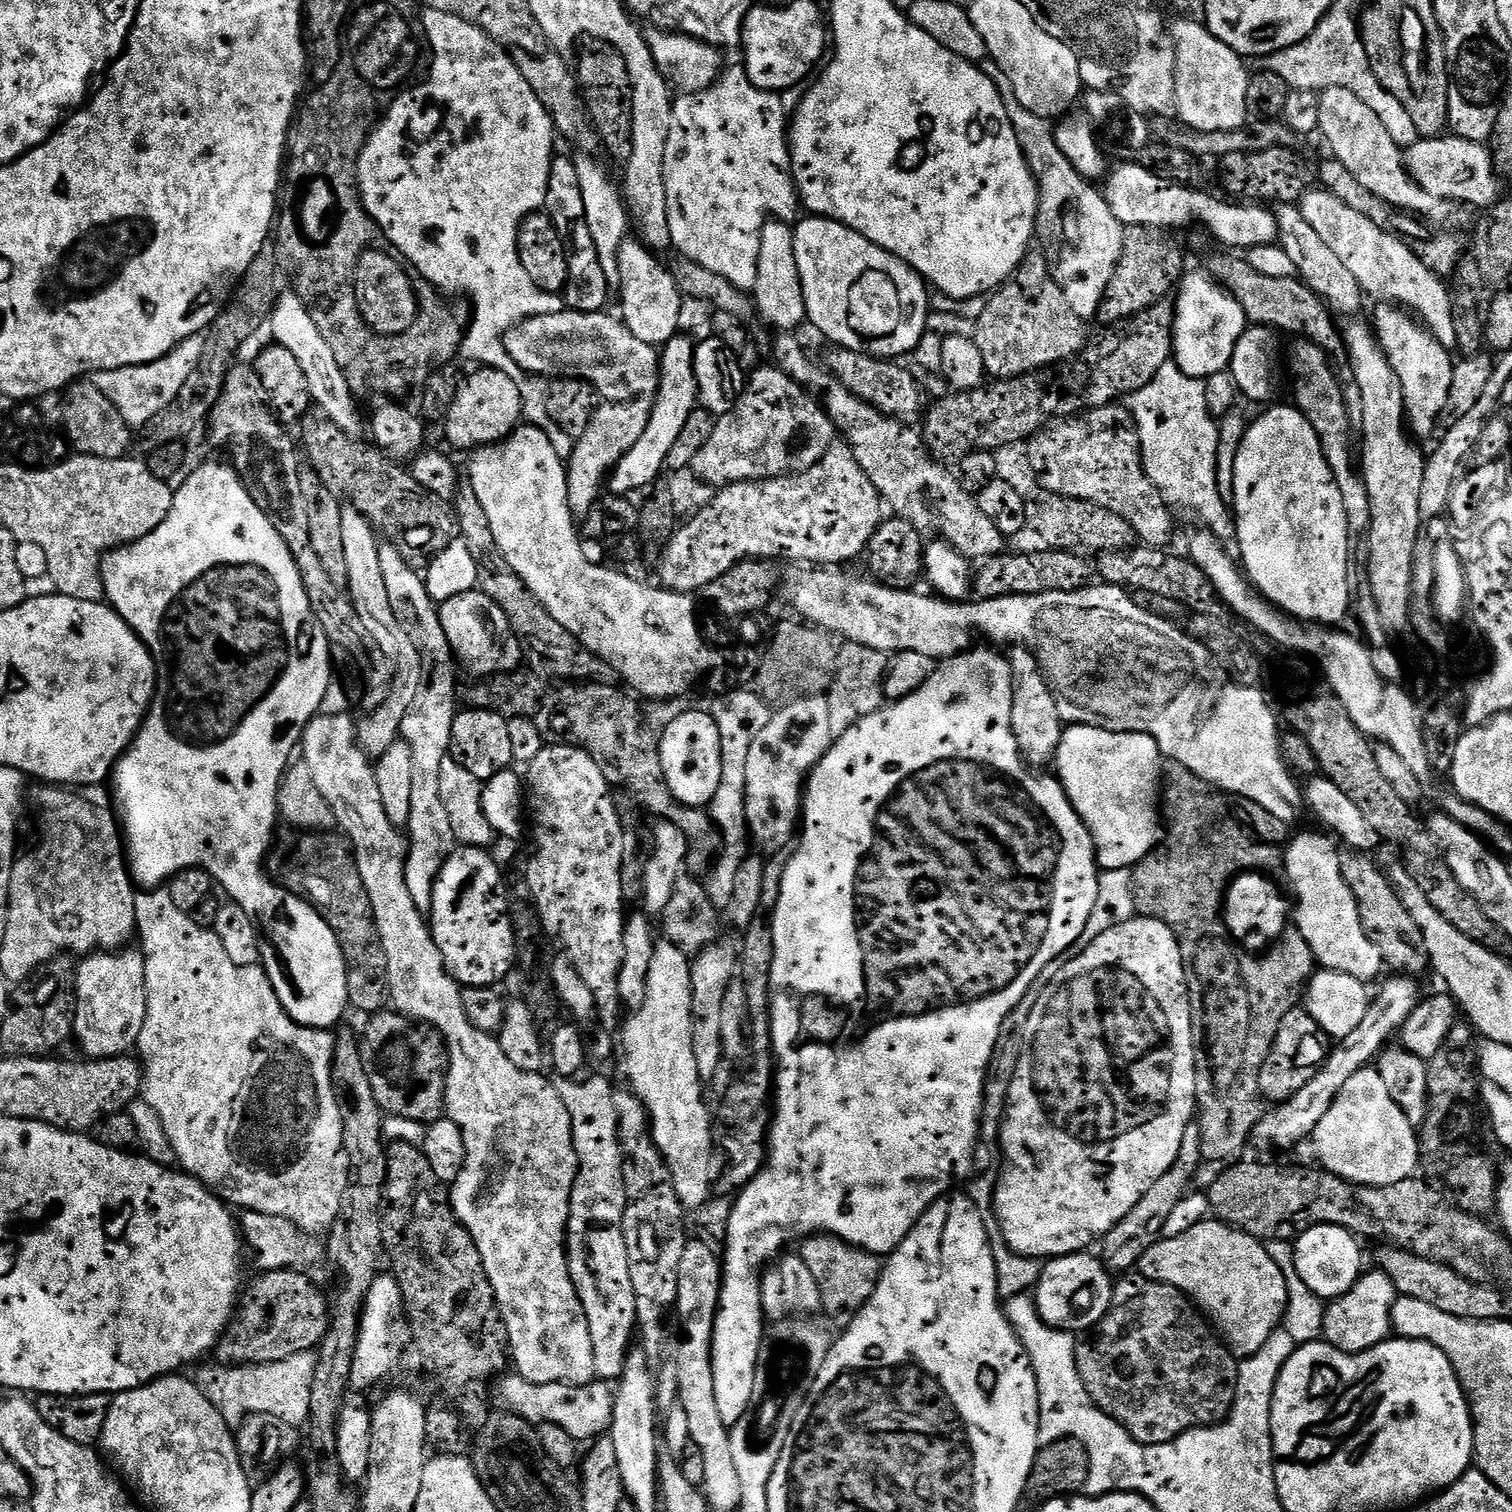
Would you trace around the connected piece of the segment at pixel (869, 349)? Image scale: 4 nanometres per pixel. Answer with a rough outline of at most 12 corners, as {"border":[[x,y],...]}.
{"border":[[815,214],[794,228],[807,323],[868,356],[915,353],[930,288]]}

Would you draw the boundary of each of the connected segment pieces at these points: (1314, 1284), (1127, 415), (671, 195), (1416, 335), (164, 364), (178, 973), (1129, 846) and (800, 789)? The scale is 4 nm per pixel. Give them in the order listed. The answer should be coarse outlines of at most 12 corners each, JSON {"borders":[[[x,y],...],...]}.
{"borders":[[[1333,1224],[1295,1238],[1298,1278],[1331,1302],[1362,1275],[1361,1241]],[[1131,411],[1045,427],[1039,487],[1114,510],[1164,546],[1172,512],[1146,474]],[[743,67],[677,95],[671,247],[741,290],[795,221],[790,124]],[[1399,306],[1374,331],[1402,382],[1407,427],[1448,407],[1453,353]],[[191,336],[149,364],[95,373],[129,428],[166,410],[200,365]],[[136,897],[142,1098],[229,1205],[327,1233],[335,1035]],[[1070,724],[1054,772],[1104,872],[1162,836],[1162,757]],[[827,695],[773,711],[746,758],[753,845],[779,852],[833,742]]]}

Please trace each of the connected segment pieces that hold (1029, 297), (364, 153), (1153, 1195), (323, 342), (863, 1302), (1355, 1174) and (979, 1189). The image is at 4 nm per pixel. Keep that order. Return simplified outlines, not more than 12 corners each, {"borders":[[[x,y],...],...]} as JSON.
{"borders":[[[1029,251],[987,299],[985,365],[1023,376],[1089,343],[1047,260]],[[422,19],[430,75],[369,135],[373,225],[448,298],[463,359],[566,308],[516,245],[558,133],[497,40]],[[1188,1125],[1174,1166],[1099,1241],[1109,1273],[1131,1273],[1164,1236],[1201,1163]],[[299,296],[272,309],[275,343],[298,358],[313,405],[350,437],[354,389]],[[837,1236],[801,1239],[798,1255],[823,1315],[847,1328],[870,1302],[881,1257]],[[1358,1070],[1310,1136],[1319,1167],[1381,1188],[1417,1171],[1418,1132]],[[977,1151],[966,1195],[980,1209],[1001,1301],[1031,1293],[1041,1261],[1006,1242],[992,1207],[1004,1153]]]}

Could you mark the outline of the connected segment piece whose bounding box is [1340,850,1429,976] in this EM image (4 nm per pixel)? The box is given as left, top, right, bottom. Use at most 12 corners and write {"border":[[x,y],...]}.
{"border":[[1341,855],[1362,930],[1396,974],[1429,967],[1418,923],[1371,855]]}

